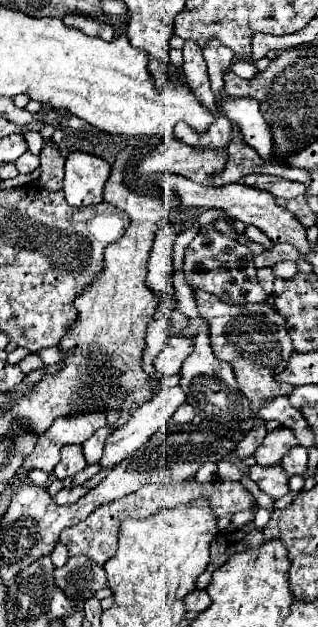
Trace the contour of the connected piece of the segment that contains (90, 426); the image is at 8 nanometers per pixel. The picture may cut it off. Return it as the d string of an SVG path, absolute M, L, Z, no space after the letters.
M88 412L58 418L50 430L38 438L38 444L26 458L24 468L48 468L48 472L52 472L60 462L60 450L66 444L80 446L102 426L106 426L106 412Z

